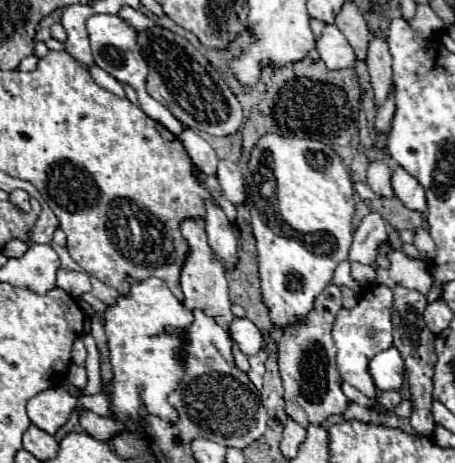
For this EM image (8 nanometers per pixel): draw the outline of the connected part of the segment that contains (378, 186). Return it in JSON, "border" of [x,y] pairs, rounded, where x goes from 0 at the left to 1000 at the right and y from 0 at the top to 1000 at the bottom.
{"border":[[[829,348],[811,356],[807,369],[807,400],[842,430],[859,430],[864,425],[864,408],[859,408],[859,352],[851,348]]]}

